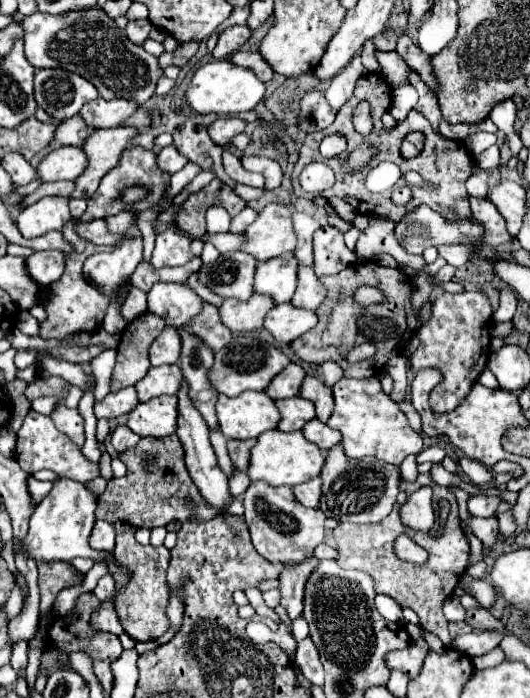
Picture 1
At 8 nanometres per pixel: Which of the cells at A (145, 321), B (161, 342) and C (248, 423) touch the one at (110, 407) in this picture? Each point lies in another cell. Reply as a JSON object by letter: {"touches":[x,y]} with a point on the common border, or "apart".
{"A":{"touches":[123,388]},"B":"apart","C":"apart"}

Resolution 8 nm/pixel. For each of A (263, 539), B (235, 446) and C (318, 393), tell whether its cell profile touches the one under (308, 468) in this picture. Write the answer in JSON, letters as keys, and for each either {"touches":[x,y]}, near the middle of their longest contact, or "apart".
{"A":{"touches":[272,484]},"B":{"touches":[249,454]},"C":"apart"}

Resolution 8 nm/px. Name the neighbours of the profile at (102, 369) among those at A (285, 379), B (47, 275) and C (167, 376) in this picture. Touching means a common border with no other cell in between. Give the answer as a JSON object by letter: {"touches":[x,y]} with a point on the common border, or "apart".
{"A":"apart","B":"apart","C":"apart"}

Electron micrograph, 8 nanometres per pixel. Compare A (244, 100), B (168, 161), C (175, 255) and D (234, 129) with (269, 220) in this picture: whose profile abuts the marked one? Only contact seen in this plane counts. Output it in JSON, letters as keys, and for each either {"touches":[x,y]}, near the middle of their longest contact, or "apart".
{"A":"apart","B":"apart","C":"apart","D":"apart"}

